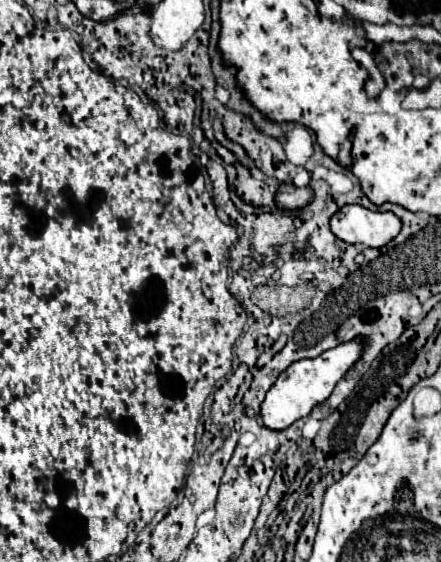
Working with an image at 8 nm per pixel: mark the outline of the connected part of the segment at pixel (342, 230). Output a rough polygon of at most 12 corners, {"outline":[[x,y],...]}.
{"outline":[[349,204],[331,218],[347,244],[383,248],[401,232],[391,212]]}

